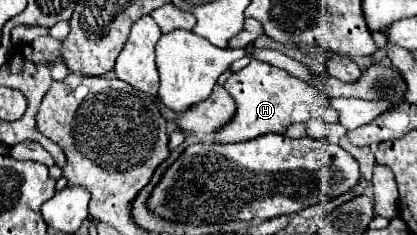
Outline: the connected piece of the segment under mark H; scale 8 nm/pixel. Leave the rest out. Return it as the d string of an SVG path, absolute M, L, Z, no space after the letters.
M252 59L252 63L242 71L232 73L224 83L224 87L236 101L236 113L226 125L214 131L212 135L214 143L238 143L238 141L248 141L266 133L286 133L286 129L292 123L296 121L306 123L310 119L310 105L316 105L316 107L330 105L328 97L320 93L316 87L296 79L284 69L278 69L258 59Z

